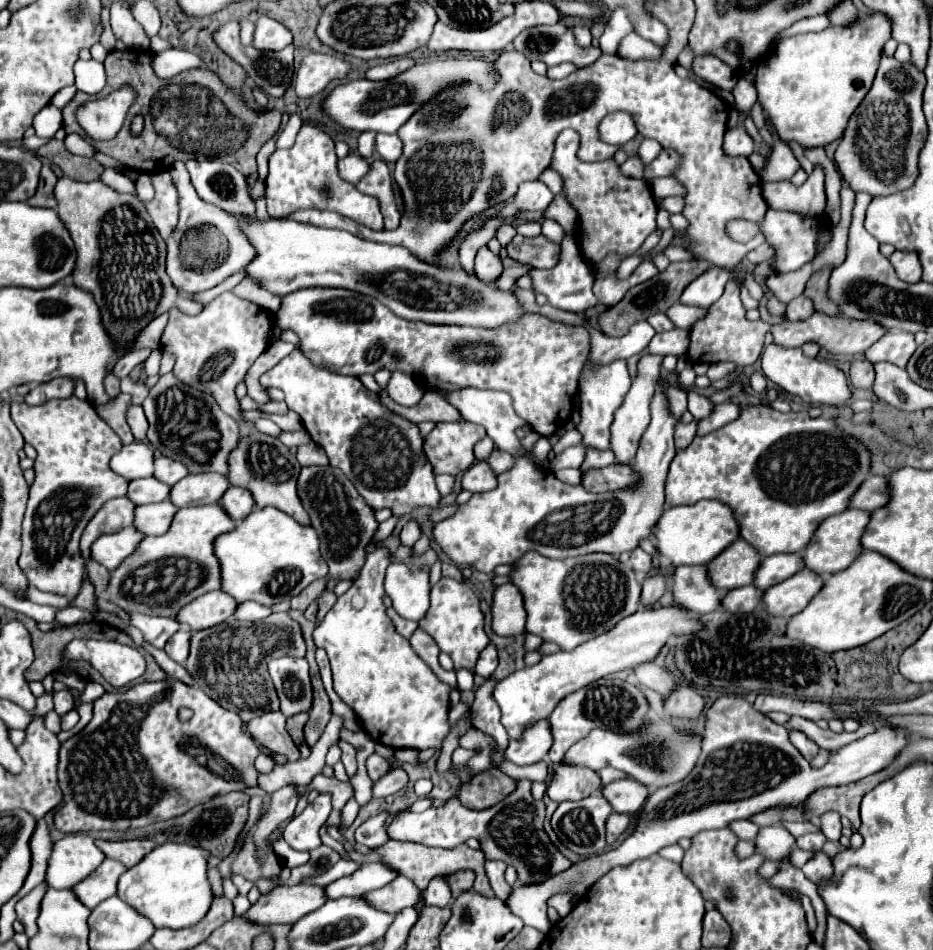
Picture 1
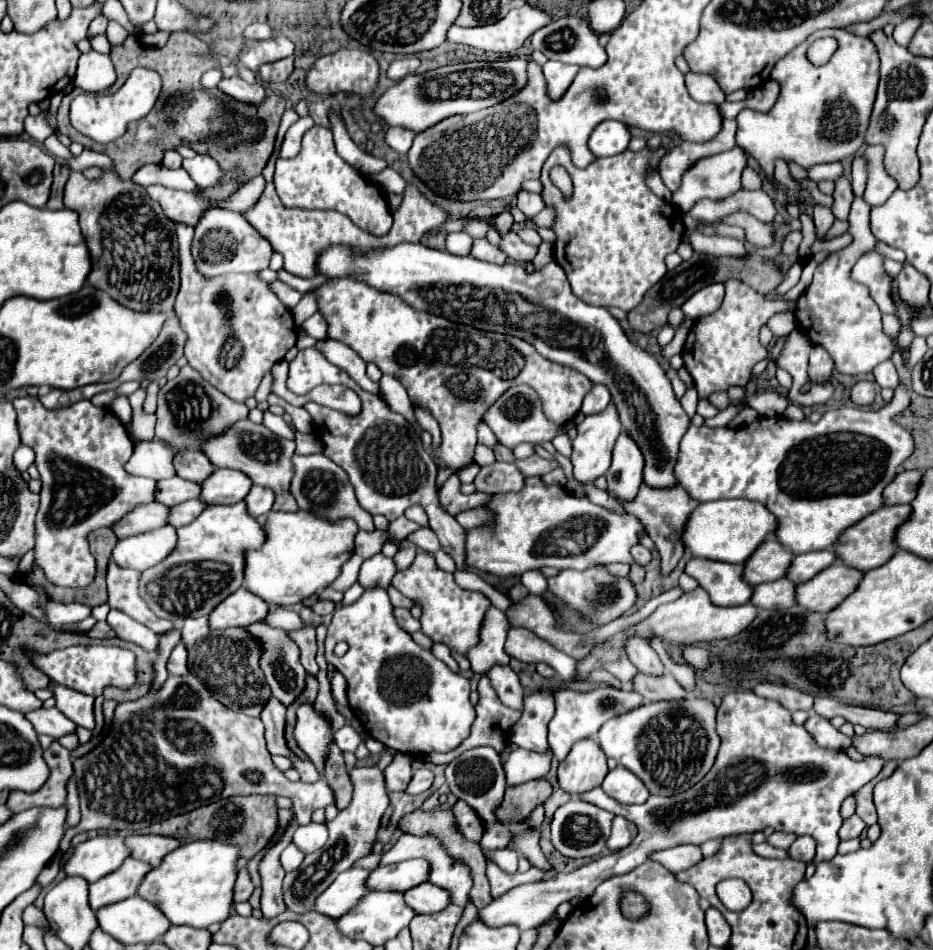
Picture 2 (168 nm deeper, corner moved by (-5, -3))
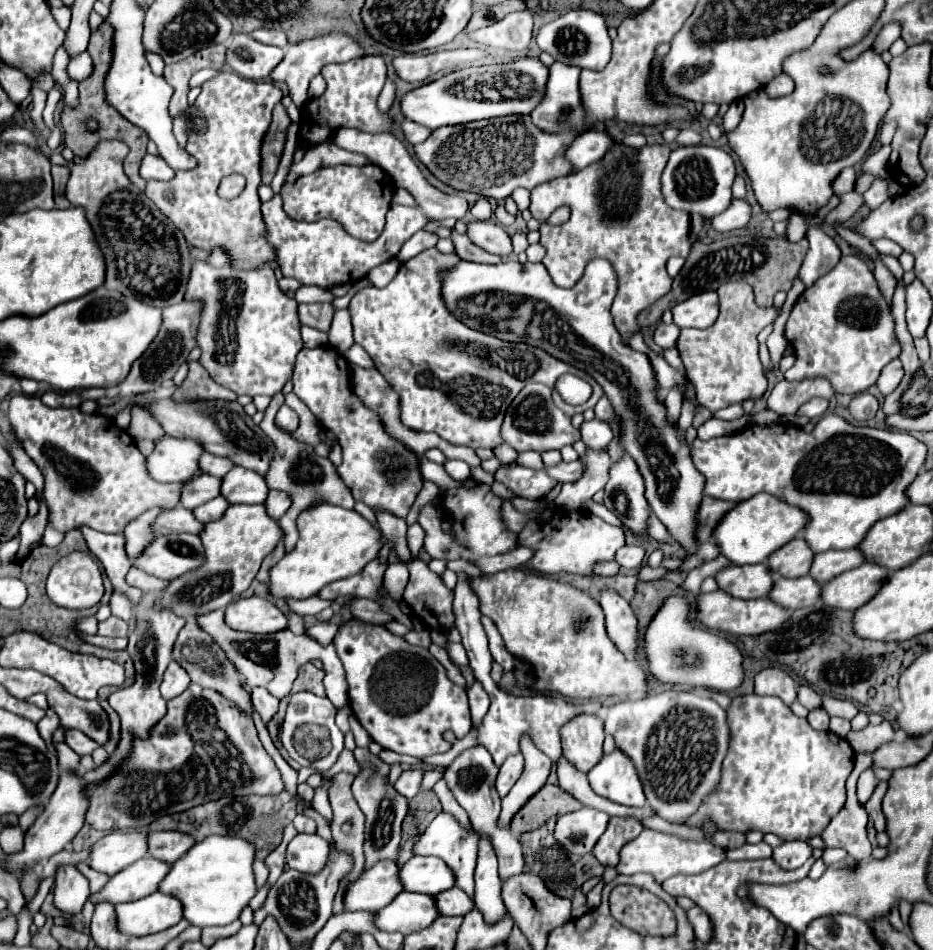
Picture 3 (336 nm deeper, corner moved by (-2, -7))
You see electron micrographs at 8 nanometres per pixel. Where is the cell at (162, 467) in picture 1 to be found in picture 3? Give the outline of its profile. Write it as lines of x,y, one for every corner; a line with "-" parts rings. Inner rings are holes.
204,454
200,458
200,470
204,474
212,474
212,476
226,476
230,470
234,468
234,462
230,462
230,458
218,458
214,454

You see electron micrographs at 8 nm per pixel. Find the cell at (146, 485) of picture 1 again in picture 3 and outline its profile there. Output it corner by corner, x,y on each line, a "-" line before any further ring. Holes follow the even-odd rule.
202,474
200,478
186,482
186,486
182,490
180,504
184,508
194,510
194,506
202,506
208,500
220,496
220,486
222,486
222,480
220,478
214,478
210,474

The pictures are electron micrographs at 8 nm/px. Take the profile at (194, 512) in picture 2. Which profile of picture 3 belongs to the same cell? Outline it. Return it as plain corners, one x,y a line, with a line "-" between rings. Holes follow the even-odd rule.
218,496
218,498
214,498
214,500
210,500
210,502
202,504
202,506
198,506
198,508
194,510
194,516
196,516
200,522
214,522
214,520
222,518
222,514
228,510
228,506
230,506
230,504
226,504
226,498

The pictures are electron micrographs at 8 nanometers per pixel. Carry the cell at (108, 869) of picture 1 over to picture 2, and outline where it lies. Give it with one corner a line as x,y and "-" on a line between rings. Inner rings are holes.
127,858
121,864
121,870
115,870
113,874
107,874
105,878
101,878
101,882
89,884
91,910
97,912
99,908
103,908
107,904
121,902
125,898
135,896
139,882
143,880
143,876
149,870
151,870
149,864
139,862
135,858

